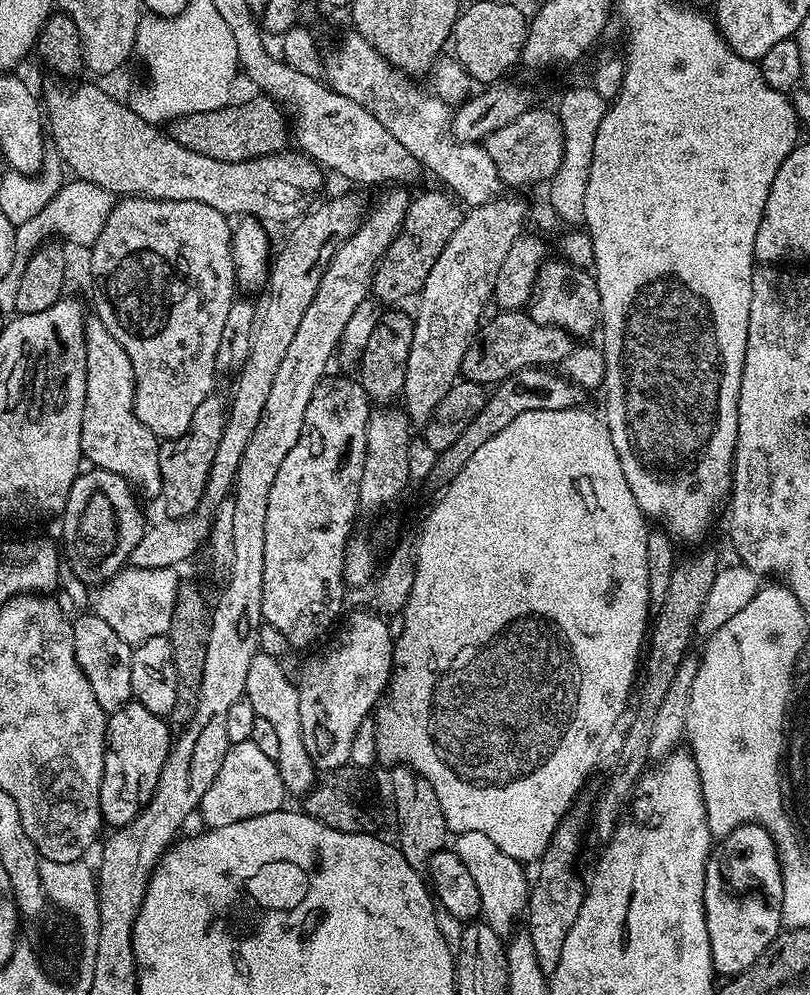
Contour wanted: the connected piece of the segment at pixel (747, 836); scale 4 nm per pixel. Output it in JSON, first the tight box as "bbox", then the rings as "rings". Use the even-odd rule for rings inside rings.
{"bbox":[704,824,782,978],"rings":[[[745,824],[713,847],[706,866],[704,909],[712,966],[724,978],[745,972],[782,931],[780,853],[766,829]]]}

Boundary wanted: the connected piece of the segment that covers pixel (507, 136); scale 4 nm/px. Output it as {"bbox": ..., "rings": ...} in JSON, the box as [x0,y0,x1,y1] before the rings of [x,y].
{"bbox":[486,106,563,188],"rings":[[[533,106],[514,122],[502,126],[502,130],[489,134],[486,147],[505,185],[520,188],[523,184],[544,184],[552,179],[563,160],[562,122],[552,108]]]}

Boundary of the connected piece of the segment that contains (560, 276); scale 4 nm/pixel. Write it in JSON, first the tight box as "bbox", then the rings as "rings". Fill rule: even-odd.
{"bbox":[530,258,601,338],"rings":[[[548,258],[537,274],[535,287],[530,315],[539,325],[558,326],[574,338],[586,336],[599,327],[601,295],[591,271],[578,268],[563,258]]]}

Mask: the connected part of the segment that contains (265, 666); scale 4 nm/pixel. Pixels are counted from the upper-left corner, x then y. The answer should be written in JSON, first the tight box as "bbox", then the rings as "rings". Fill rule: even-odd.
{"bbox":[246,654,317,798],"rings":[[[257,654],[254,662],[250,662],[250,674],[246,674],[246,699],[254,706],[257,716],[266,718],[266,722],[274,725],[278,737],[278,774],[282,774],[284,791],[289,797],[303,798],[312,791],[317,783],[317,765],[313,764],[310,754],[306,754],[306,742],[302,742],[302,718],[298,715],[299,687],[284,673],[279,659],[274,656]]]}

